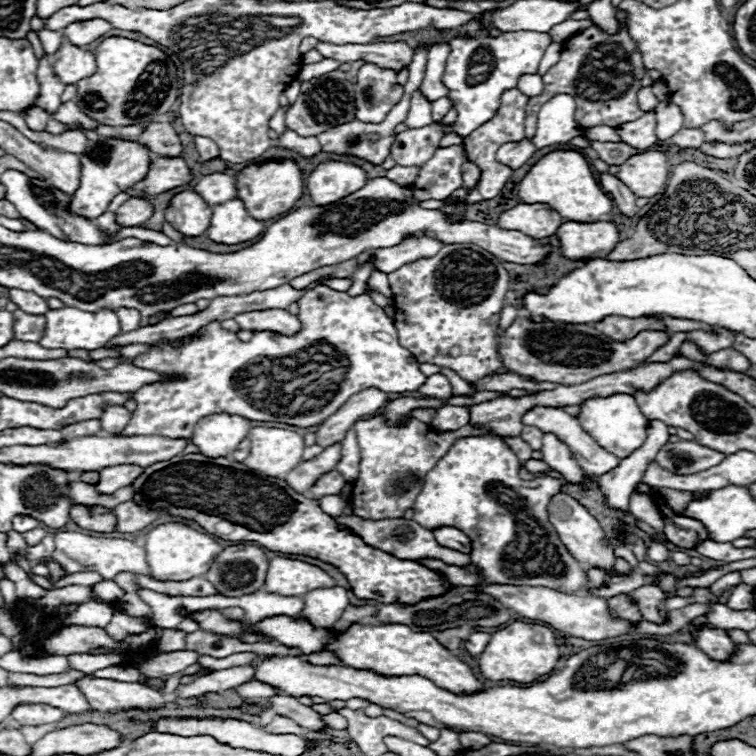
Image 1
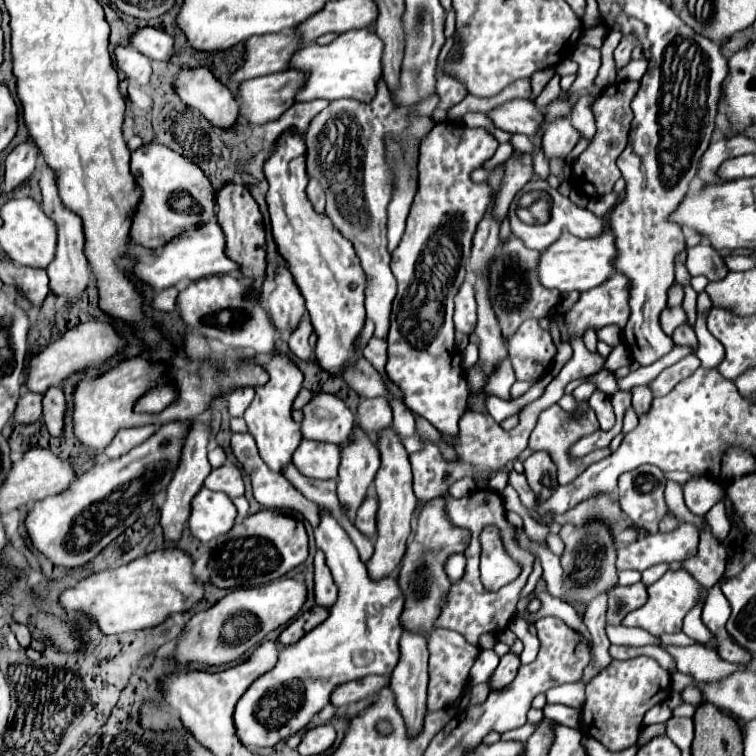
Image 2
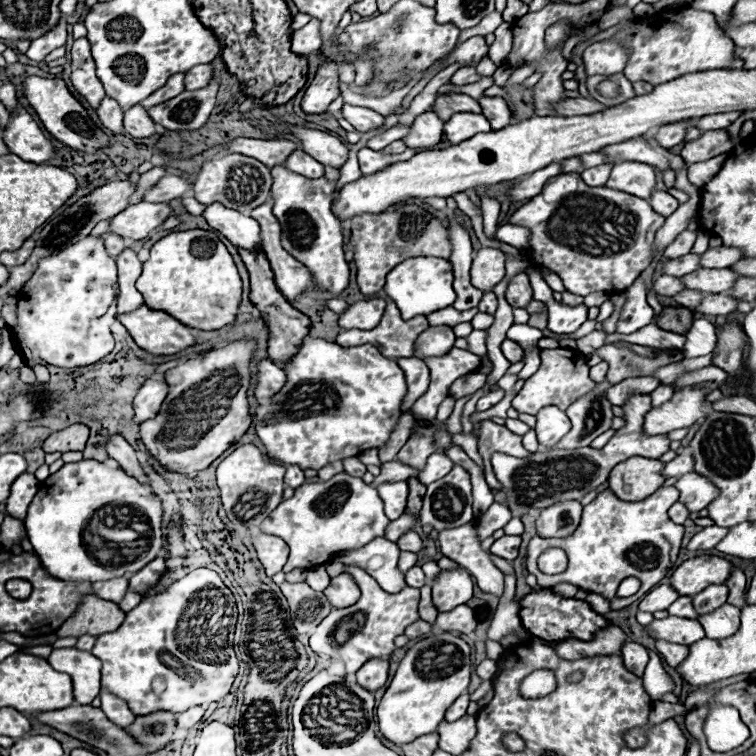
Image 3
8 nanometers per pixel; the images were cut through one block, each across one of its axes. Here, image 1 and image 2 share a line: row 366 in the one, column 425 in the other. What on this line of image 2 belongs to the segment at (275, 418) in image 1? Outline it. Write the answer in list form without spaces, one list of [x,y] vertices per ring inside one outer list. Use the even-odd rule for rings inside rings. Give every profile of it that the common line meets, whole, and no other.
[[[438,122],[420,148],[420,188],[410,210],[404,236],[392,252],[392,274],[398,280],[398,294],[392,302],[392,326],[388,334],[386,372],[404,390],[406,406],[424,416],[440,434],[458,436],[458,420],[466,412],[466,378],[462,358],[454,346],[454,296],[466,276],[466,258],[478,222],[484,218],[492,192],[490,184],[476,184],[470,174],[494,156],[498,140],[484,128],[468,128],[458,122]]]

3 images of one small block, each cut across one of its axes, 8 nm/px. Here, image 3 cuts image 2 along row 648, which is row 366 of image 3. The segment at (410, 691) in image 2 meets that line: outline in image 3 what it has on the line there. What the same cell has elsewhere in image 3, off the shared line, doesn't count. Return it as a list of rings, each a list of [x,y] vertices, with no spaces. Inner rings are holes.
[[[398,358],[400,368],[406,374],[406,384],[408,384],[408,392],[402,400],[402,410],[408,410],[414,404],[414,398],[422,396],[426,392],[426,386],[430,382],[430,372],[428,366],[424,364],[424,360],[420,358]]]

